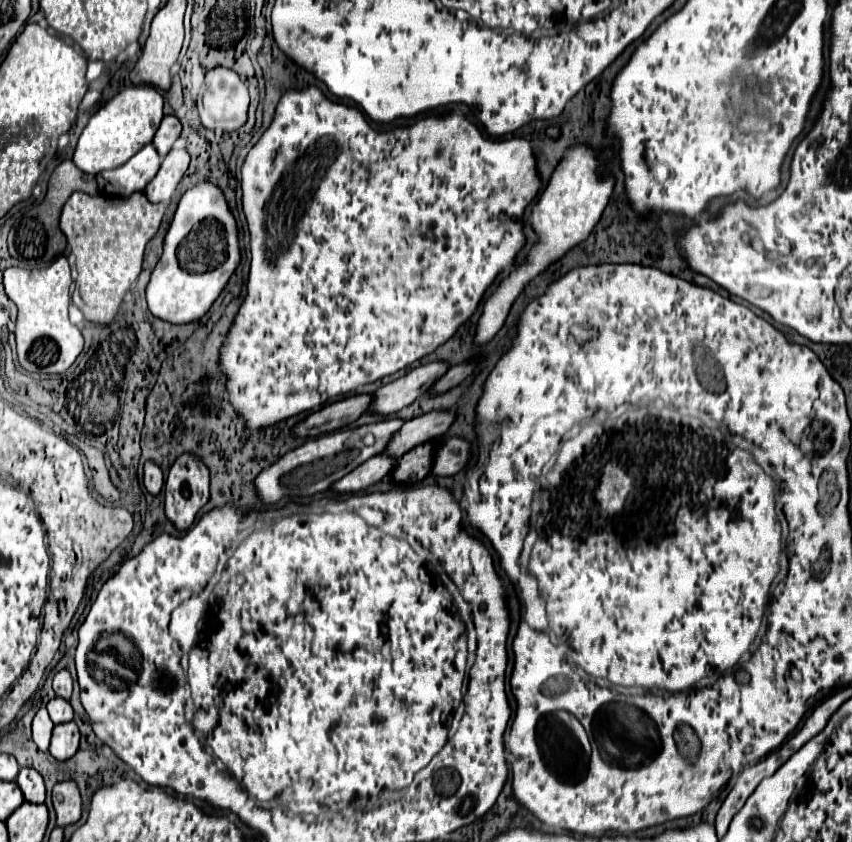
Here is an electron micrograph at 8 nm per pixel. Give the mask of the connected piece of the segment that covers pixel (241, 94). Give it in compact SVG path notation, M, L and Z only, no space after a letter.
M214 67L206 73L204 85L198 95L198 111L200 111L200 121L206 129L222 129L222 131L236 131L246 123L246 113L248 113L248 89L234 73L232 69L226 67Z

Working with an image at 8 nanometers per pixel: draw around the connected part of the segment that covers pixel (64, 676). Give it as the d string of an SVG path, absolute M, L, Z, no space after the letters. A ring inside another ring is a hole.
M68 669L58 671L58 673L54 675L52 687L54 687L54 693L56 693L58 697L70 701L70 697L72 697L72 675L70 675L70 671L68 671Z

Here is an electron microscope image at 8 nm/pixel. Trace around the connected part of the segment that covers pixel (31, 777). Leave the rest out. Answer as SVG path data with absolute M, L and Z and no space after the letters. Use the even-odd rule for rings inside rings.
M20 769L18 777L16 777L18 787L24 793L24 799L28 803L44 803L44 795L46 795L46 787L42 781L42 775L34 769Z

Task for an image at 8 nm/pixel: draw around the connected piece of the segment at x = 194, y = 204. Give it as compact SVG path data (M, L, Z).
M202 181L182 195L166 233L164 253L146 287L152 315L168 323L190 323L200 319L218 299L238 263L238 225L226 195L218 185Z

